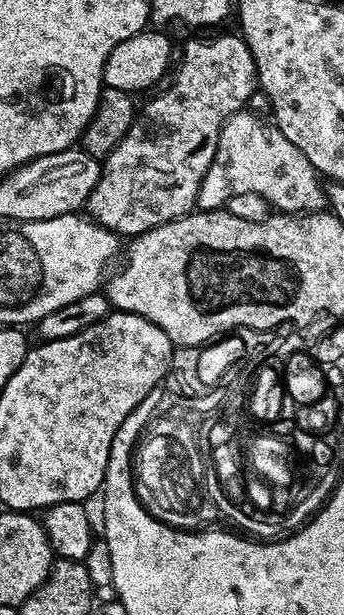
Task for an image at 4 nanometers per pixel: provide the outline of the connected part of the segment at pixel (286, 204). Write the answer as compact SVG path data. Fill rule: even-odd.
M250 112L232 114L221 129L217 141L217 155L211 168L203 176L197 206L202 211L222 209L240 194L258 194L266 198L278 211L286 214L321 212L327 206L327 190L317 169L311 164L276 125L256 118ZM269 125L269 126L268 126ZM321 181L321 182L320 182Z

